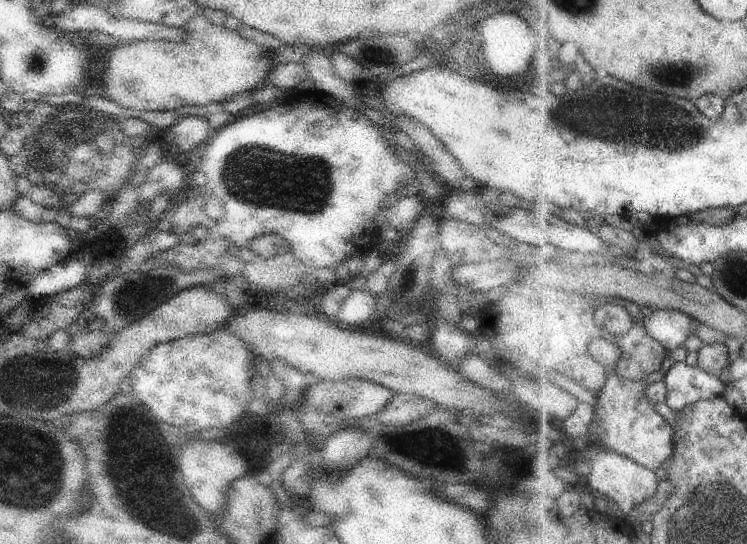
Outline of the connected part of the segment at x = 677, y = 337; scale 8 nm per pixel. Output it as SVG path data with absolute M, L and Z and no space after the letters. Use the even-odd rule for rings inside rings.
M656 309L651 316L644 316L641 324L648 334L656 338L666 349L675 350L685 346L686 340L696 335L694 330L700 322L687 313L673 309Z

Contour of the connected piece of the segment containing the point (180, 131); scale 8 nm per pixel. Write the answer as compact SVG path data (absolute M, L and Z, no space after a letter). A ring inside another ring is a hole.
M184 116L172 126L176 144L186 153L207 144L215 131L205 118L198 116Z

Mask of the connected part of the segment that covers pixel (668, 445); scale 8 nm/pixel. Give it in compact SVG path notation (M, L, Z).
M617 372L613 374L612 379L607 383L607 387L599 393L599 402L595 407L596 414L593 420L591 432L596 434L608 449L614 450L619 454L628 456L637 464L643 465L651 470L658 470L664 466L664 462L671 458L674 453L674 430L671 422L666 420L658 410L656 404L648 398L648 380L636 381L625 378Z

